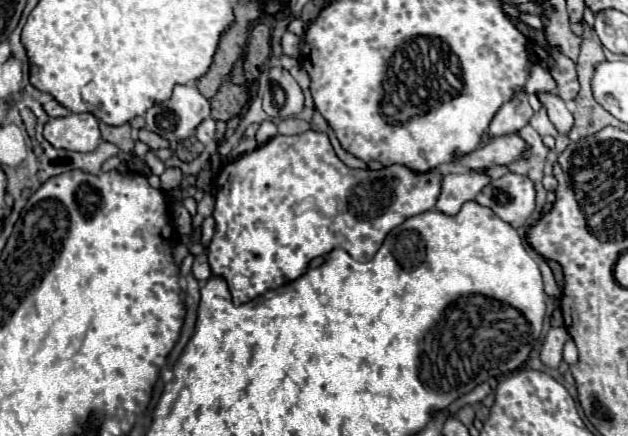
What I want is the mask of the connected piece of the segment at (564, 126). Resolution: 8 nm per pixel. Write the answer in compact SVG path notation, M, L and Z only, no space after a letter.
M540 93L538 99L548 109L548 117L550 117L552 125L556 127L556 131L562 135L568 135L570 129L574 127L574 117L568 111L568 107L564 105L564 101L556 93Z

